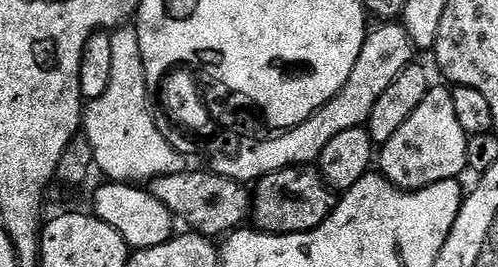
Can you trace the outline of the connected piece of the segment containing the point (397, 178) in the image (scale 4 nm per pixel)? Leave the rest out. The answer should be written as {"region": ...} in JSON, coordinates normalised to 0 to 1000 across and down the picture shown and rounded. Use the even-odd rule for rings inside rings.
{"region":[[[863,330],[849,386],[817,431],[817,461],[809,461],[809,476],[763,547],[761,644],[801,708],[847,708],[851,693],[924,667],[924,648],[936,644],[944,509],[930,491],[914,431],[908,345],[894,333]]]}

